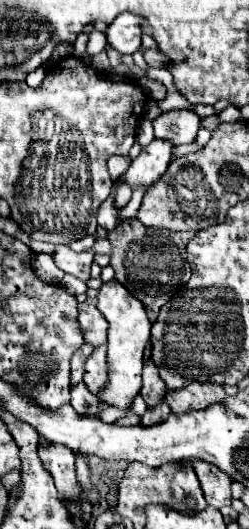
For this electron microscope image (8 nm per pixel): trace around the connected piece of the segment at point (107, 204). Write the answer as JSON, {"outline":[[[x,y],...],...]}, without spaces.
{"outline":[[[111,195],[109,199],[103,201],[101,209],[97,211],[97,223],[99,223],[103,229],[113,231],[113,229],[117,227],[117,215],[119,215],[119,211],[115,209],[115,205],[113,205],[113,195]]]}

